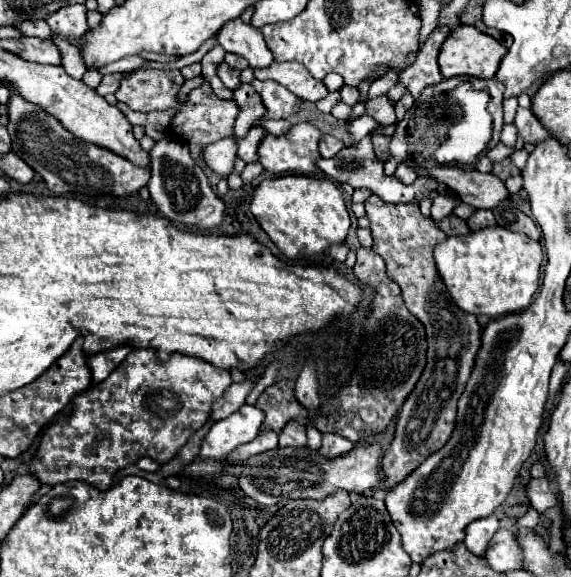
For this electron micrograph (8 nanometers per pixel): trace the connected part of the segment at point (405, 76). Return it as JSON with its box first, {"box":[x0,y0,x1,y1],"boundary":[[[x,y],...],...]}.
{"box":[399,29,449,101],"boundary":[[[435,29],[429,35],[429,39],[425,41],[423,49],[419,51],[417,61],[409,65],[405,71],[401,71],[401,75],[399,75],[399,81],[408,89],[415,101],[419,99],[419,93],[423,87],[439,83],[443,79],[437,57],[439,57],[441,45],[445,43],[447,35],[449,35],[449,31]]]}

